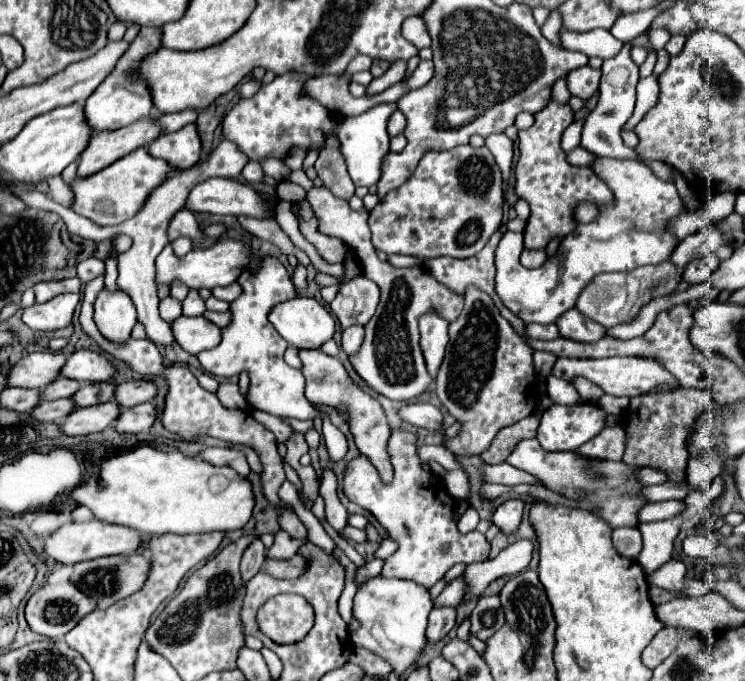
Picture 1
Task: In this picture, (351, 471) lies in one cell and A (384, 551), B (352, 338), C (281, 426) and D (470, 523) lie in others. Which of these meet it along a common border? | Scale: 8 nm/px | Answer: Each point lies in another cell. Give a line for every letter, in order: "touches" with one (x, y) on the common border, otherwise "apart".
A: touches (395, 548)
B: apart
C: apart
D: touches (460, 532)

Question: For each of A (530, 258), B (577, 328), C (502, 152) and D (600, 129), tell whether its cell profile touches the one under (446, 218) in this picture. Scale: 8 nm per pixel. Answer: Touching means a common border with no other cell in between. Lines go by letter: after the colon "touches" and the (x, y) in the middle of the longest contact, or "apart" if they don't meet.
A: apart
B: apart
C: touches (498, 166)
D: apart

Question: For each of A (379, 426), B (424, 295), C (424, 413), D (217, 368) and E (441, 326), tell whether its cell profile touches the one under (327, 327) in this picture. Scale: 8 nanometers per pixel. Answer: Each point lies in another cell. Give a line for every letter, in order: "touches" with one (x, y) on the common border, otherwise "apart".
A: touches (308, 348)
B: apart
C: apart
D: touches (273, 325)
E: apart

